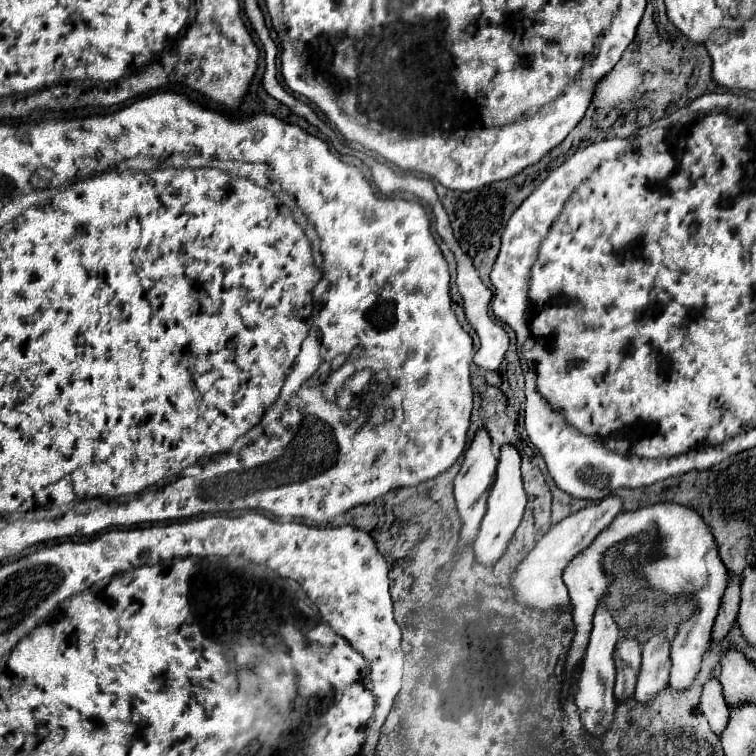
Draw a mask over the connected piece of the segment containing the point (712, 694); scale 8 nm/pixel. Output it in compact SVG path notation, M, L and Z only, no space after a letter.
M711 678L705 688L703 688L703 698L701 698L701 710L709 720L711 730L715 732L715 736L721 736L721 732L725 730L727 722L729 722L729 708L727 702L723 698L721 692L721 684Z

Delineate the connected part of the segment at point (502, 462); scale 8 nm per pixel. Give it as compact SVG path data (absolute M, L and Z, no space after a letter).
M505 444L501 448L501 456L499 456L497 478L495 478L495 484L493 484L489 500L487 500L487 514L481 522L479 536L473 544L473 554L475 554L475 560L479 564L493 566L505 554L509 540L513 538L513 532L521 524L525 504L527 504L527 494L523 490L523 480L521 480L521 458L519 458L519 452L513 446Z

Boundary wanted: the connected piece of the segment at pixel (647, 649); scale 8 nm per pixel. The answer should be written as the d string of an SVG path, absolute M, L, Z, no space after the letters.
M655 632L643 646L641 674L635 690L635 700L641 704L649 704L657 698L657 694L667 686L671 670L669 658L669 640L665 632Z

